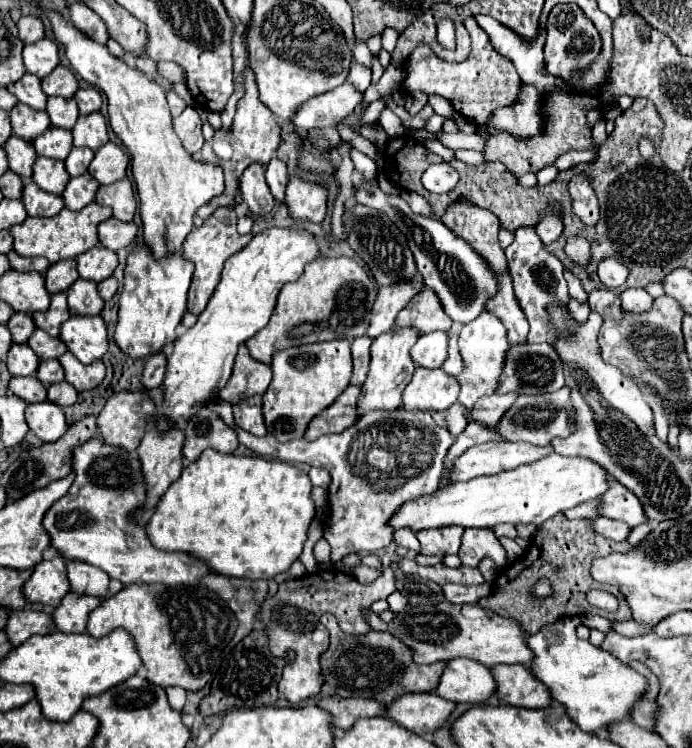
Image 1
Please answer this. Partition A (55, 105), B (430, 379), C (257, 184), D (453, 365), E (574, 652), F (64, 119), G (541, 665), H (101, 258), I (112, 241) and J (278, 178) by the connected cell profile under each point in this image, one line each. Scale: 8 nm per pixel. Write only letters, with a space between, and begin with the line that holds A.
A F
B
C
D
E G
H
I
J

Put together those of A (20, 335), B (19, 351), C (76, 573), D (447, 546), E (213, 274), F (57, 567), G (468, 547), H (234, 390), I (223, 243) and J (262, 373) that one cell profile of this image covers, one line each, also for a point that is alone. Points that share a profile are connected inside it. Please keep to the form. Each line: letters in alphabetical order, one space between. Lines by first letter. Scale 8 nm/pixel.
A
B
C
D
E I
F
G
H J

